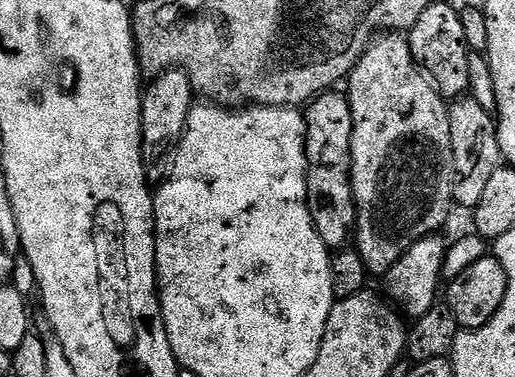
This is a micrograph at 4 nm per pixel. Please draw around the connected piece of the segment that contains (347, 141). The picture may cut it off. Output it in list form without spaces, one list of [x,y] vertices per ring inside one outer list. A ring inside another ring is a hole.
[[[325,91],[313,97],[303,110],[305,127],[304,146],[306,147],[306,204],[312,216],[312,228],[318,231],[322,243],[329,251],[339,251],[349,248],[356,236],[356,200],[354,199],[354,191],[352,190],[352,112],[350,111],[350,103],[347,96],[343,92],[336,92],[340,91]]]

